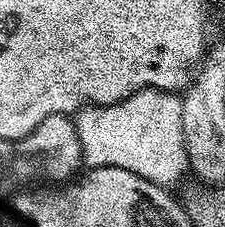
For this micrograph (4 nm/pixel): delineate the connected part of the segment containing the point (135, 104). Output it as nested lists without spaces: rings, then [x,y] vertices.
[[[141,89],[115,105],[83,108],[77,114],[76,124],[82,159],[90,169],[120,167],[163,187],[177,186],[181,177],[187,176],[182,98],[177,93]]]

